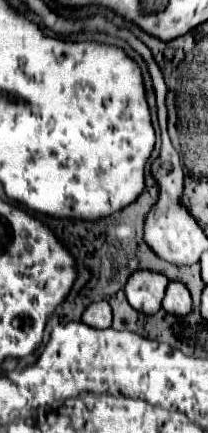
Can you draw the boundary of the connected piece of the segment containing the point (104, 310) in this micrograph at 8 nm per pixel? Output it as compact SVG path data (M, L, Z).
M94 302L86 308L82 314L82 322L86 326L96 326L96 328L110 328L112 326L112 310L106 302Z

